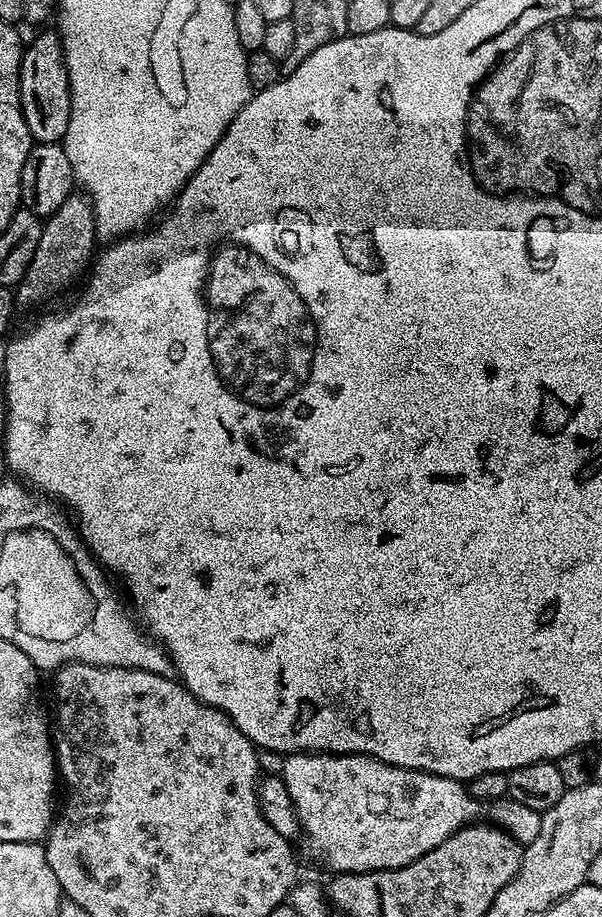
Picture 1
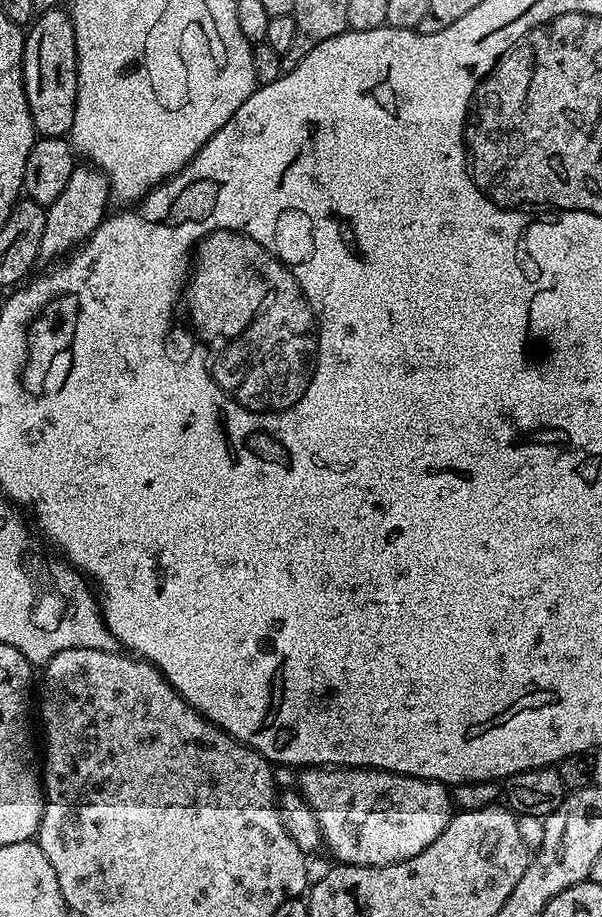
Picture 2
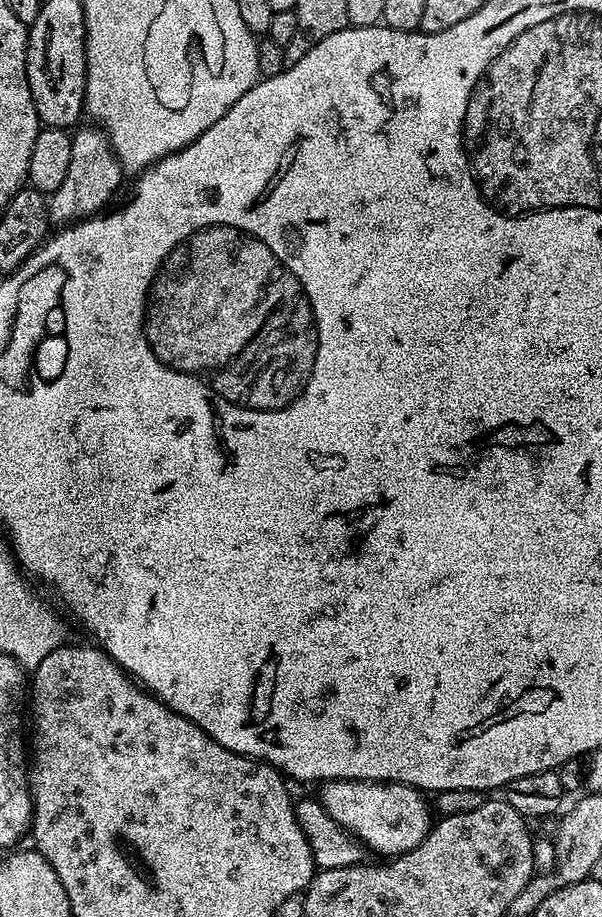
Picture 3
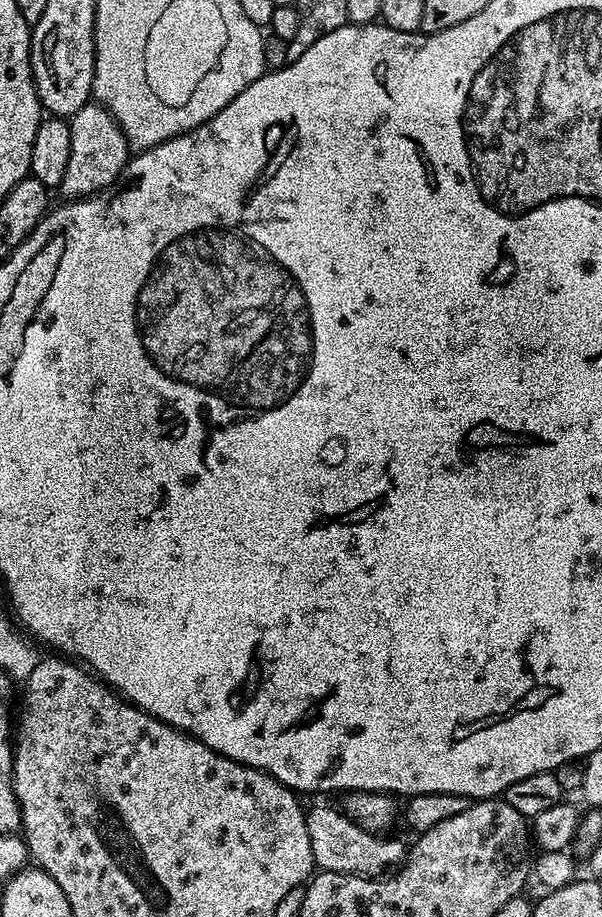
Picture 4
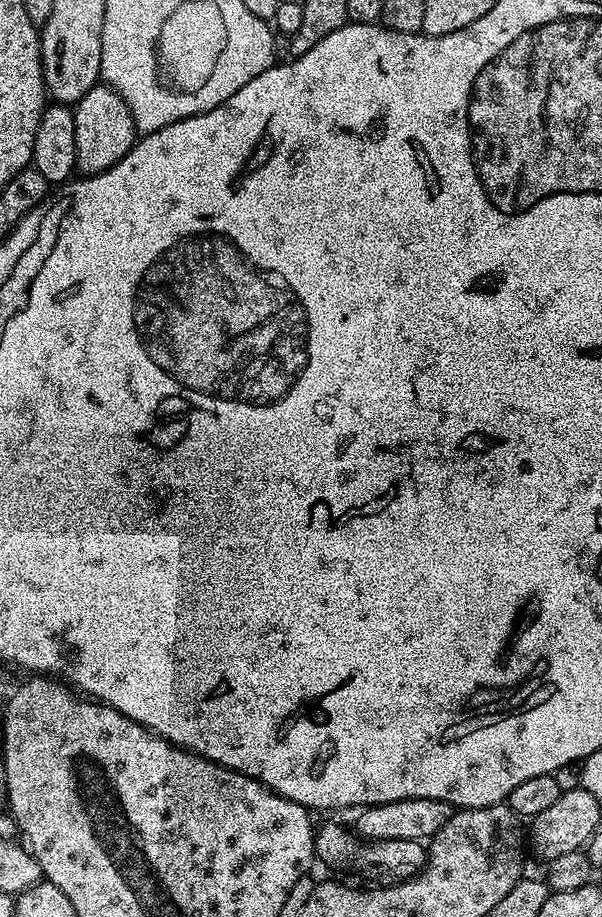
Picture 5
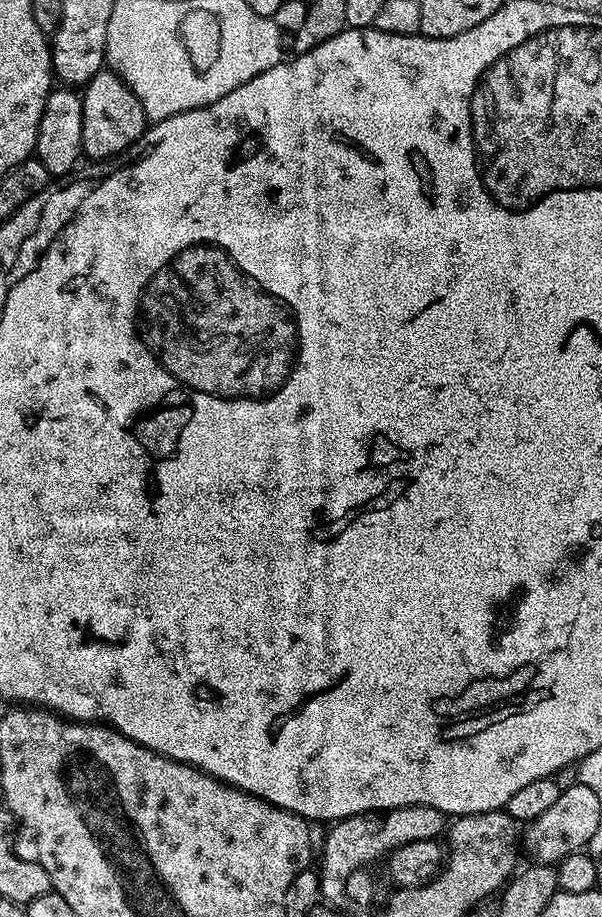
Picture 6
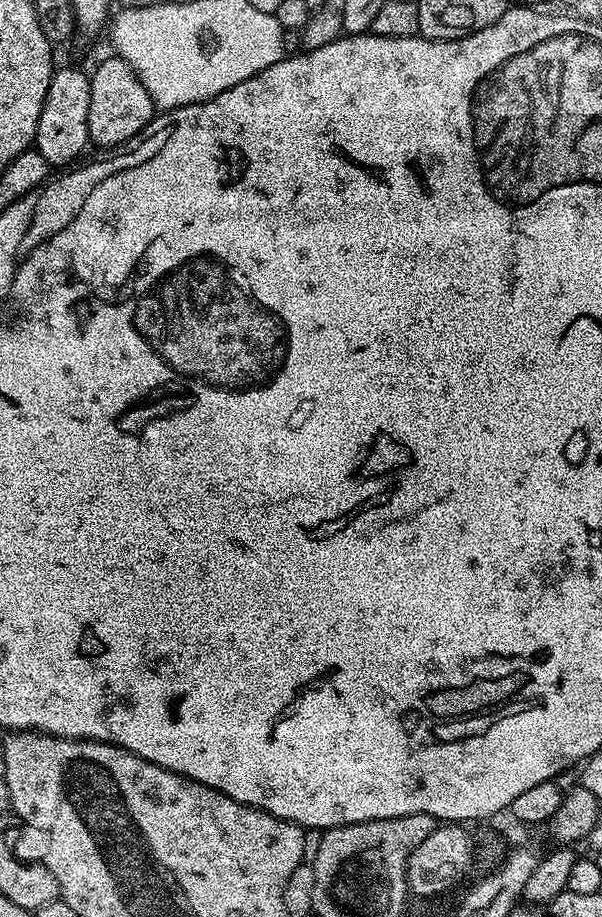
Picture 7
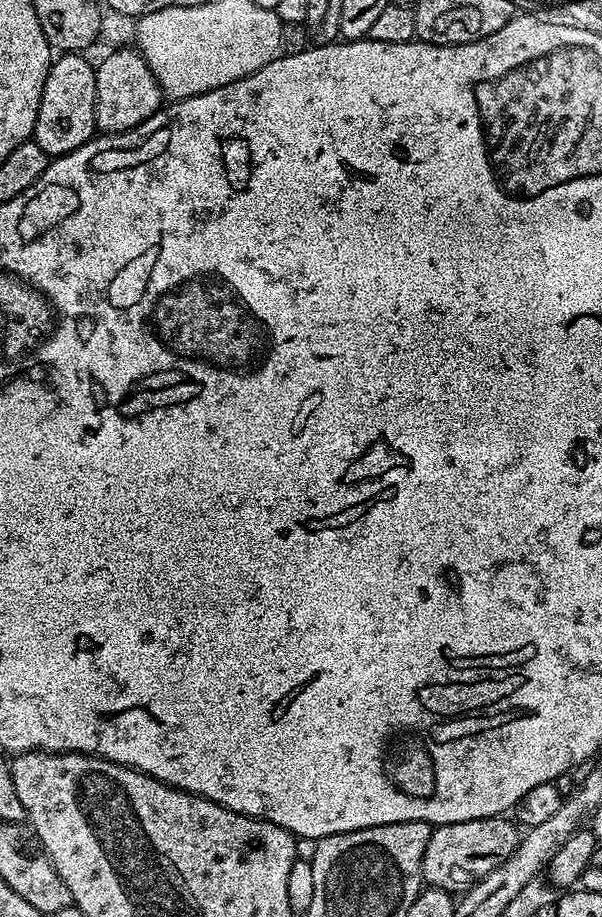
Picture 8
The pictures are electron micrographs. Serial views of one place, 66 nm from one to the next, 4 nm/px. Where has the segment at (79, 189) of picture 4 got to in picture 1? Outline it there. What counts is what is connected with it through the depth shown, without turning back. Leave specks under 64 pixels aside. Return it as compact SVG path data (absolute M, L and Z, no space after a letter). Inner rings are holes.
M85 195L68 196L66 202L62 202L62 206L58 206L58 210L54 210L54 214L43 221L43 226L42 239L38 242L38 250L34 250L34 258L26 270L24 282L14 292L19 303L21 300L24 304L36 304L70 287L80 275L80 279L85 275L97 251L96 219L92 203Z

